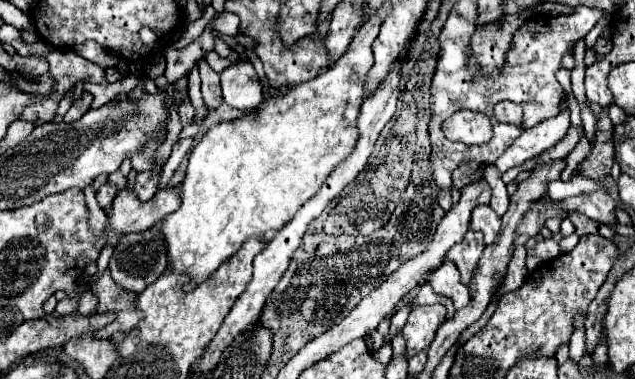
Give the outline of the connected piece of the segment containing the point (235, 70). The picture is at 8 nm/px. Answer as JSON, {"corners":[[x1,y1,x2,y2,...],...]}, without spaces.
{"corners":[[239,61,221,73,223,101,243,113,255,111,263,101,259,77,249,61]]}

